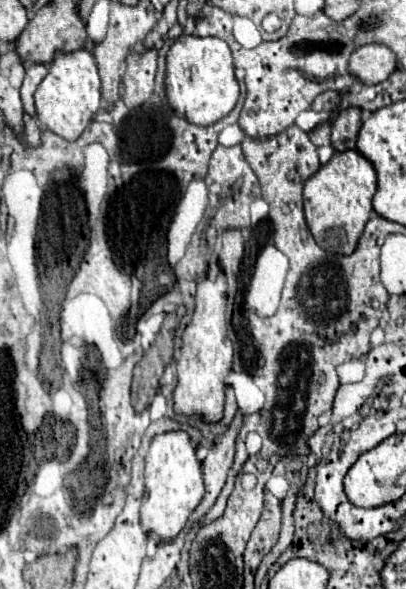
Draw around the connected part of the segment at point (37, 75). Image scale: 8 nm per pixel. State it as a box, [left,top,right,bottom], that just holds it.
[21,64,47,116]

